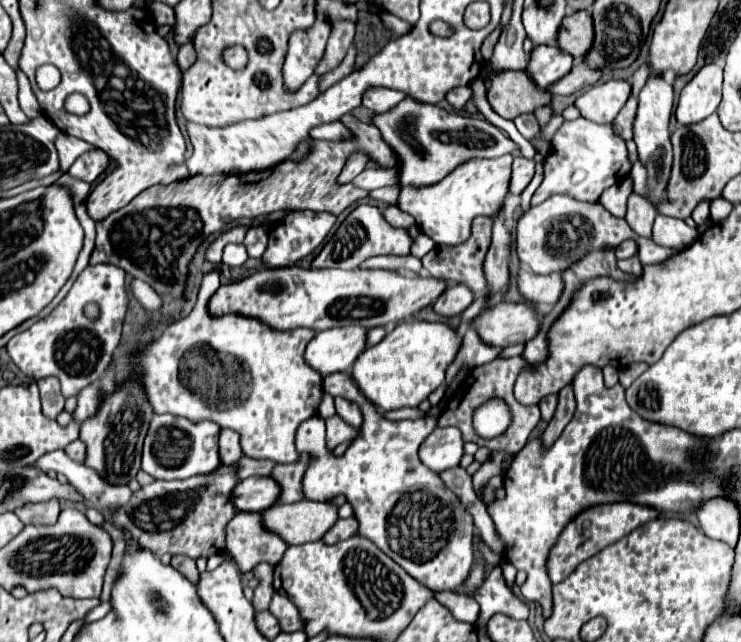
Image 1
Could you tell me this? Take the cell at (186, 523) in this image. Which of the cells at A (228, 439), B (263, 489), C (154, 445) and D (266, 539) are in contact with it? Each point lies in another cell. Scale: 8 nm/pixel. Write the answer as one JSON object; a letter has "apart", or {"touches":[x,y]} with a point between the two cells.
{"A":{"touches":[229,463]},"B":{"touches":[231,496]},"C":{"touches":[189,476]},"D":{"touches":[226,530]}}

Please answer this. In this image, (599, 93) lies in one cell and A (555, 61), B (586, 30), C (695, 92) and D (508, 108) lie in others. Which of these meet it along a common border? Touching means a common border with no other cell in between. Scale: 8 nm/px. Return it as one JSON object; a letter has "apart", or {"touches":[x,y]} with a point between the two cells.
{"A":"apart","B":"apart","C":"apart","D":"apart"}

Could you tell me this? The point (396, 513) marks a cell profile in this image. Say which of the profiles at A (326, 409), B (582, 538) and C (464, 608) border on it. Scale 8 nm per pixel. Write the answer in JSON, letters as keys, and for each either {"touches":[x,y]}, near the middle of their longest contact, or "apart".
{"A":{"touches":[329,394]},"B":"apart","C":{"touches":[448,590]}}

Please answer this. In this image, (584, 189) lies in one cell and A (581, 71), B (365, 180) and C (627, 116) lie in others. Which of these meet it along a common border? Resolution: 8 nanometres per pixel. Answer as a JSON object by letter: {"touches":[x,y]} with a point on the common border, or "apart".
{"A":"apart","B":"apart","C":{"touches":[615,134]}}

